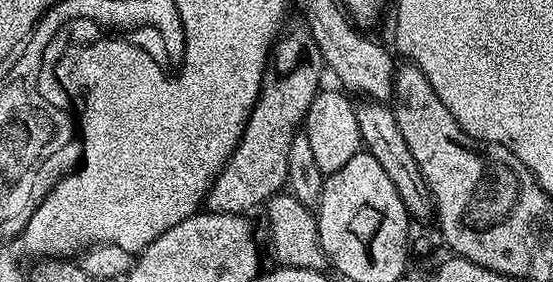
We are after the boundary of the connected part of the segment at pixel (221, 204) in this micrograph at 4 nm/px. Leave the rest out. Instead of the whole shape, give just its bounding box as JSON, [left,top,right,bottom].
[204,24,324,215]

